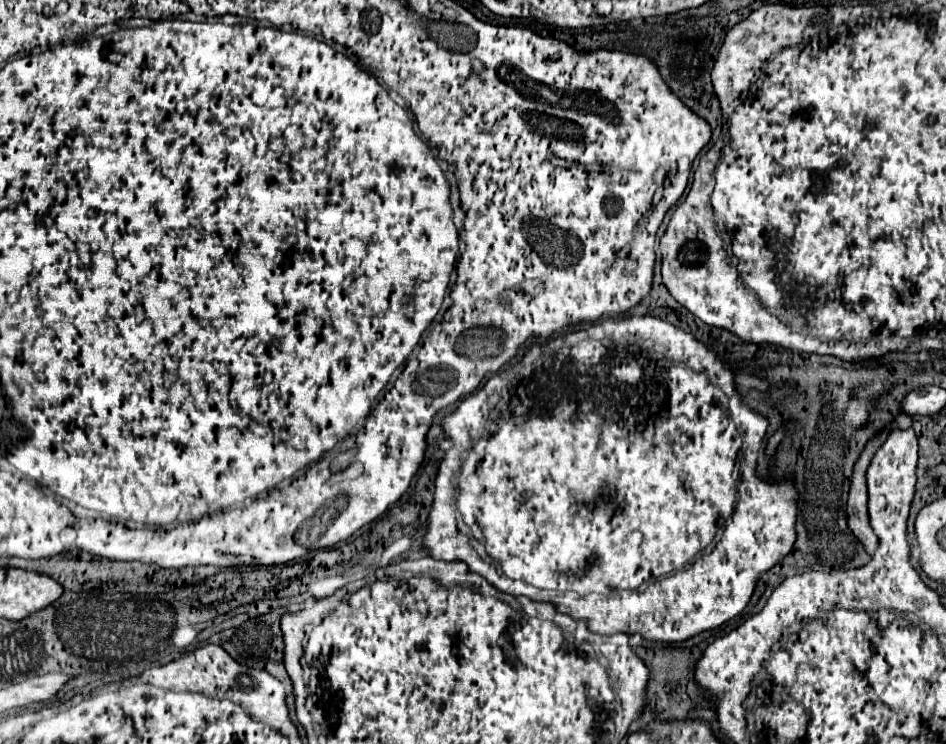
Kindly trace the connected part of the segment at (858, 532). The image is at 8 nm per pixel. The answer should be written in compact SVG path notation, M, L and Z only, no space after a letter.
M899 414L883 432L879 432L869 446L865 446L861 458L855 464L853 470L853 480L851 480L851 490L849 490L849 502L847 502L847 512L849 512L849 528L853 534L865 544L865 550L869 554L875 554L877 550L877 536L873 534L873 528L869 526L869 512L867 512L867 486L865 486L865 470L869 468L869 462L873 460L873 454L879 450L879 446L885 442L885 436L889 436L891 430L901 428L907 430L911 426L911 416Z

